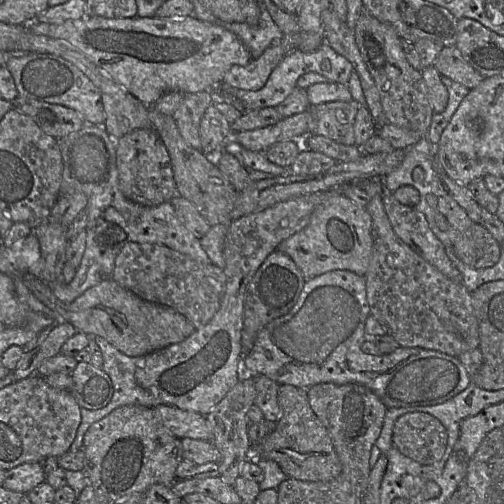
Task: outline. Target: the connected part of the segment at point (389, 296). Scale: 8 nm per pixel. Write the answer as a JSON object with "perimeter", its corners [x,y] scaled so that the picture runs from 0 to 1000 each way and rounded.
{"perimeter":[[[738,351],[734,355],[728,355],[726,359],[712,361],[712,365],[718,369],[720,377],[736,391],[732,403],[726,409],[726,415],[738,435],[740,490],[734,508],[732,528],[724,544],[728,599],[734,611],[734,625],[740,627],[768,655],[768,663],[776,665],[790,679],[794,688],[808,688],[808,690],[829,688],[847,694],[861,694],[909,710],[921,698],[950,690],[952,685],[950,643],[940,623],[935,579],[931,579],[925,573],[925,569],[917,560],[905,560],[881,548],[861,528],[851,524],[833,506],[821,500],[784,464],[762,415],[762,401],[760,401],[762,351]]]}

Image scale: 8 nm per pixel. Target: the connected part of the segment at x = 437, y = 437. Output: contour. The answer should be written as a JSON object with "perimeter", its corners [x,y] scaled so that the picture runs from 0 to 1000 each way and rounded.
{"perimeter":[[[806,819],[780,845],[780,885],[802,905],[839,923],[873,915],[887,875],[889,861],[879,841],[845,819]]]}

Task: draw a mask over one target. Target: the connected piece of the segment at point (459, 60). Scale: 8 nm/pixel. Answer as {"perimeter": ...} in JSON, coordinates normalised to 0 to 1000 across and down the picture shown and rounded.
{"perimeter":[[[907,91],[881,93],[859,129],[875,151],[931,175],[946,173],[960,153],[919,113]]]}

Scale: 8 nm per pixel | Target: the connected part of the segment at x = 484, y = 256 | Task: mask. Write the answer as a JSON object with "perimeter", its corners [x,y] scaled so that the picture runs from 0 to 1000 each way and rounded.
{"perimeter":[[[938,442],[909,470],[901,496],[907,510],[938,534],[978,530],[994,508],[994,486],[948,442]]]}

